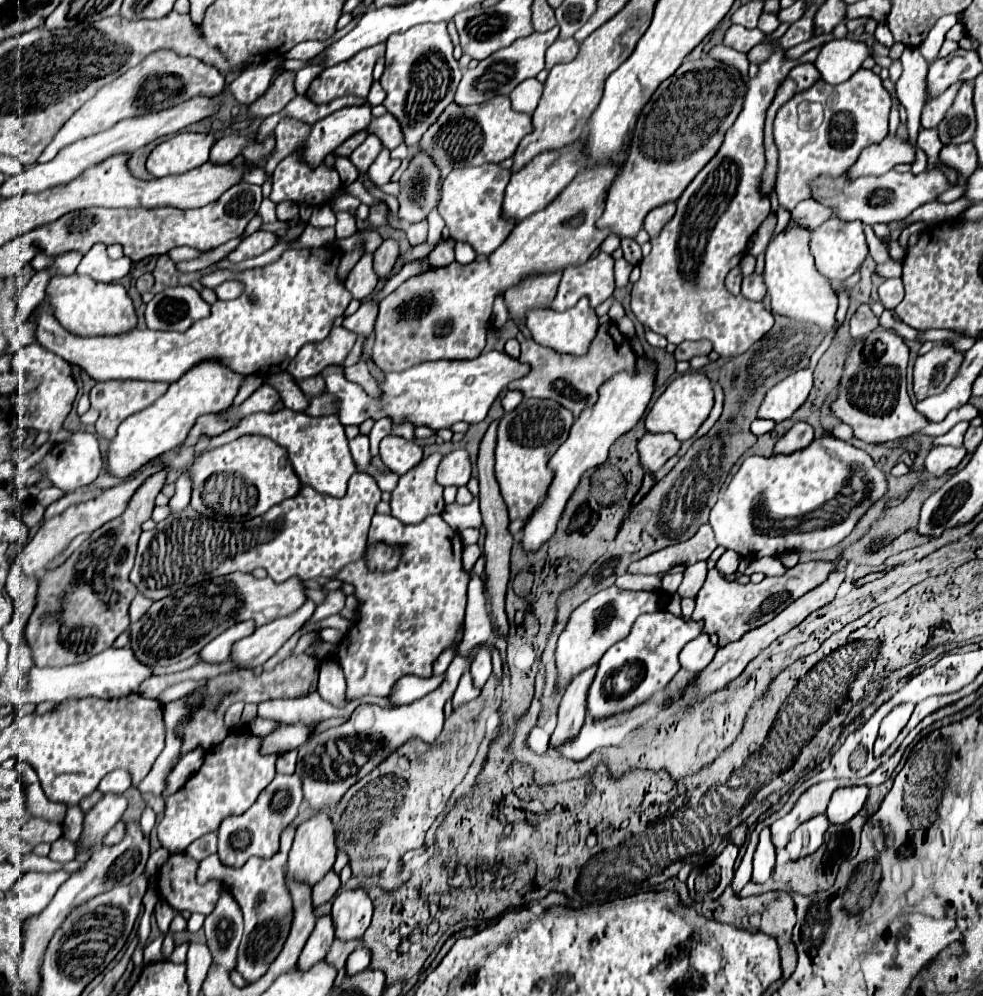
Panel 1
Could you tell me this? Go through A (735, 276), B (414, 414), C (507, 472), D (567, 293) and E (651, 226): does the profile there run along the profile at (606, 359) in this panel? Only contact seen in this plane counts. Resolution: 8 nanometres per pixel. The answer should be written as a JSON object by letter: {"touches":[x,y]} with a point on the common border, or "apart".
{"A":"apart","B":{"touches":[521,376]},"C":{"touches":[552,400]},"D":"apart","E":"apart"}

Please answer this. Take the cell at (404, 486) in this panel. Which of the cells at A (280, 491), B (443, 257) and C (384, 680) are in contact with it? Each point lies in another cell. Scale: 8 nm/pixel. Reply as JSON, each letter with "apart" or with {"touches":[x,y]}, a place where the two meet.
{"A":"apart","B":"apart","C":{"touches":[414,523]}}

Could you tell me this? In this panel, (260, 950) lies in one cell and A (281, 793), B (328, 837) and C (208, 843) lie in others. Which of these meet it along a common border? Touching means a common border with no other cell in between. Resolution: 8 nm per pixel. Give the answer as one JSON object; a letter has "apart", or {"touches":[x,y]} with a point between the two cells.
{"A":{"touches":[254,856]},"B":{"touches":[287,855]},"C":{"touches":[208,856]}}

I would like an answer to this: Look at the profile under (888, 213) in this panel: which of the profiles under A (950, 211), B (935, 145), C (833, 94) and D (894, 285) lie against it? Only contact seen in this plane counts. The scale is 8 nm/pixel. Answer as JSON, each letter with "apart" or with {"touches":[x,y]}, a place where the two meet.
{"A":{"touches":[916,208]},"B":{"touches":[934,167]},"C":{"touches":[823,174]},"D":"apart"}

